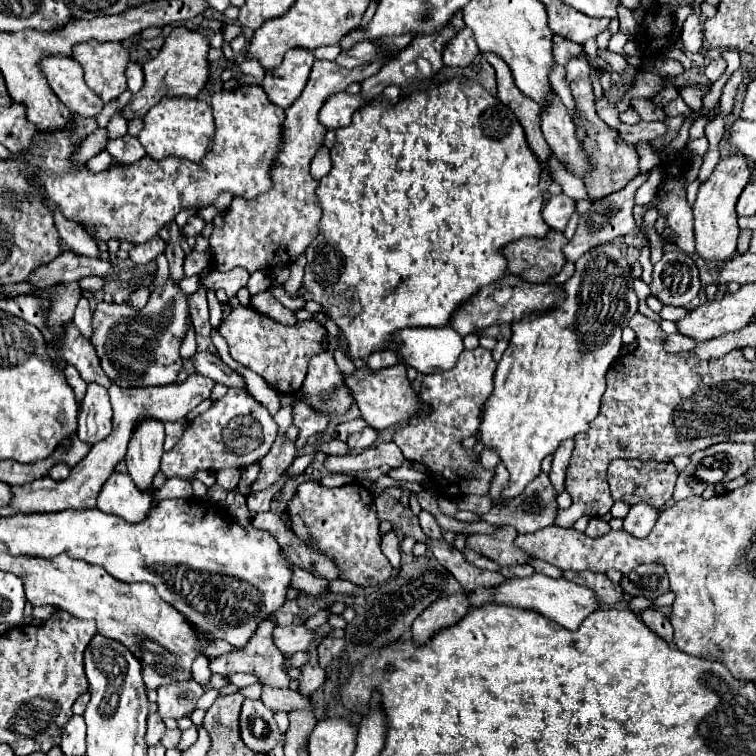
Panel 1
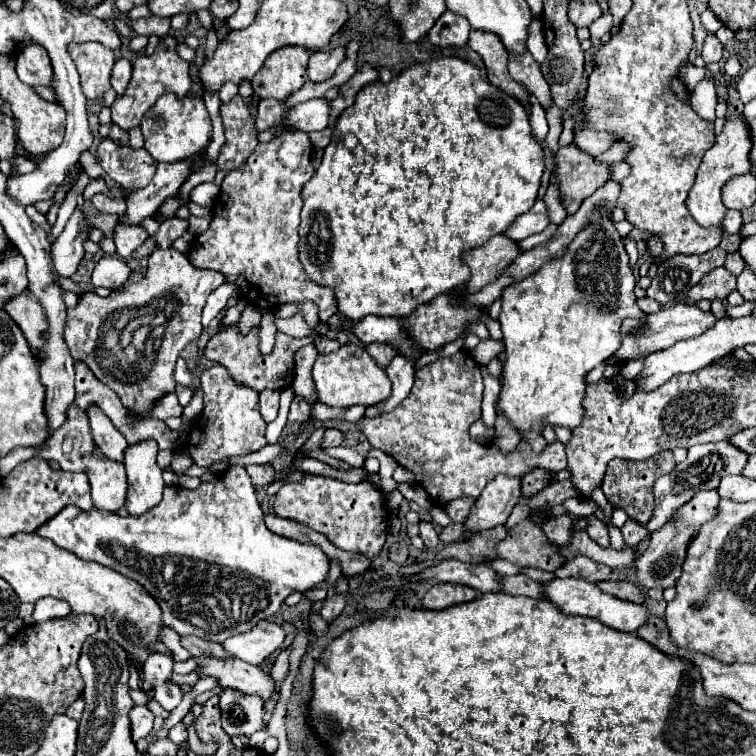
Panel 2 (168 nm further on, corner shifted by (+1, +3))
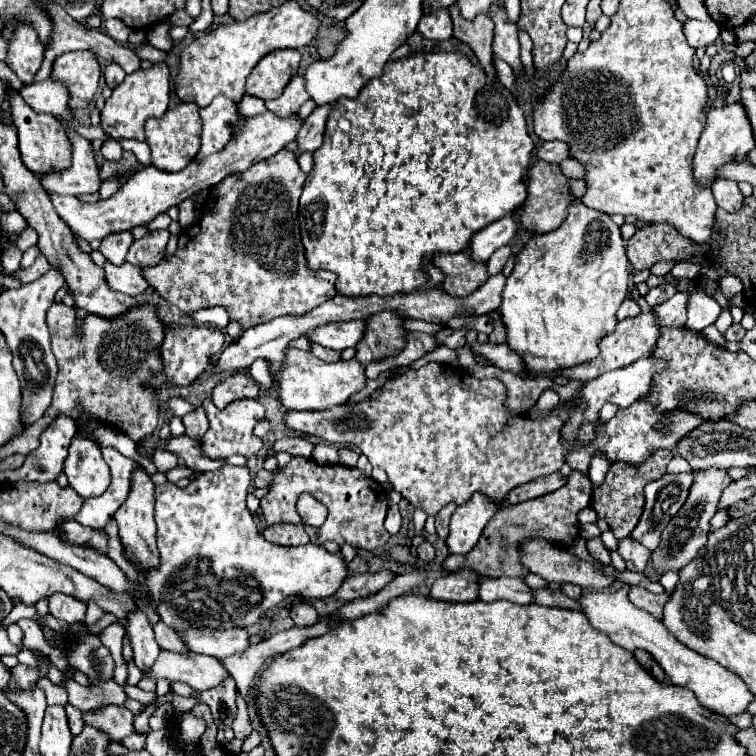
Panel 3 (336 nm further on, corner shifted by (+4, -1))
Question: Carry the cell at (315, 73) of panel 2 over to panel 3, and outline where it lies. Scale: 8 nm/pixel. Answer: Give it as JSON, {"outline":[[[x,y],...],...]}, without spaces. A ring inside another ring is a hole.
{"outline":[[[295,76],[289,86],[283,90],[283,94],[279,98],[273,100],[265,100],[265,106],[269,112],[277,114],[279,118],[289,118],[293,116],[303,102],[307,102],[309,96],[305,96],[305,84],[301,80],[301,76]]]}

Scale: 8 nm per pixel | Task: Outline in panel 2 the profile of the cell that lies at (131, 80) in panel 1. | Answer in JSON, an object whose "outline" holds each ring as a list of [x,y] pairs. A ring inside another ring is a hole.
{"outline":[[[126,58],[116,60],[112,70],[112,88],[116,90],[116,94],[122,96],[126,92],[130,78],[132,78],[132,64]]]}

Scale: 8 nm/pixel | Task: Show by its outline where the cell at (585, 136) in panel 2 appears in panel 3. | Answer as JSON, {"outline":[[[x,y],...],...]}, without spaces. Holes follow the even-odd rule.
{"outline":[[[543,142],[539,148],[537,148],[537,158],[539,160],[545,160],[545,162],[553,162],[553,164],[559,164],[561,160],[567,160],[567,150],[565,144],[561,142]]]}

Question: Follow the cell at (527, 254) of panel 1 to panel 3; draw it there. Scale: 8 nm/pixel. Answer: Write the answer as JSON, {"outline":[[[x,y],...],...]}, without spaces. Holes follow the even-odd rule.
{"outline":[[[467,252],[459,254],[433,254],[431,262],[443,272],[443,282],[441,288],[449,296],[465,298],[473,294],[485,280],[489,278],[487,274],[487,264],[483,262],[473,262]]]}

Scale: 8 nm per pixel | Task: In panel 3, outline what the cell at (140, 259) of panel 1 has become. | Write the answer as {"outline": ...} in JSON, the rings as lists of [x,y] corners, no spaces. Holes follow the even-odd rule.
{"outline":[[[121,232],[121,236],[109,236],[109,240],[101,240],[99,252],[115,266],[121,266],[125,262],[125,256],[129,252],[129,246],[133,244],[131,232]]]}

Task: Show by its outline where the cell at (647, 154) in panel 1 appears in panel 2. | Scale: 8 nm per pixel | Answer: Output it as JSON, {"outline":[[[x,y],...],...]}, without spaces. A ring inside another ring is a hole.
{"outline":[[[628,162],[612,164],[612,180],[616,180],[616,182],[622,182],[630,172],[632,172],[632,166]]]}

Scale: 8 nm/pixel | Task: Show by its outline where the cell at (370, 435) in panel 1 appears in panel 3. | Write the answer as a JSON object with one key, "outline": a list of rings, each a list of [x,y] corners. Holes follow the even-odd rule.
{"outline":[[[303,436],[281,438],[273,444],[273,452],[287,452],[291,456],[311,456],[311,450],[313,450],[313,444]]]}

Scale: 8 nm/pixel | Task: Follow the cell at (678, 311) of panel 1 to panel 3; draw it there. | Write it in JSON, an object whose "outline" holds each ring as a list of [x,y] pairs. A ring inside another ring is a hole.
{"outline":[[[625,298],[623,304],[619,306],[617,310],[617,320],[623,320],[623,318],[631,318],[631,316],[637,316],[641,310],[639,310],[639,304],[633,300],[633,298]]]}

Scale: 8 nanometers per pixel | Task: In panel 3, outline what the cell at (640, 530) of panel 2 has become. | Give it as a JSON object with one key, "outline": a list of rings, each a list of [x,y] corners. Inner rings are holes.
{"outline":[[[629,538],[619,542],[617,552],[623,556],[627,570],[631,570],[631,572],[643,572],[647,562],[651,560],[651,552],[645,552],[645,548],[641,548],[641,544],[637,544],[635,540],[629,540]]]}

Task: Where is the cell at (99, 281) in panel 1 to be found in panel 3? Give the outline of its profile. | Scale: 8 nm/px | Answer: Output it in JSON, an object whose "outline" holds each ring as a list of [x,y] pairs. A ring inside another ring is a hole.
{"outline":[[[105,262],[103,268],[105,268],[105,278],[107,278],[109,288],[113,288],[117,292],[123,292],[129,296],[139,296],[149,288],[149,284],[143,276],[143,270],[139,266],[133,266],[129,262],[125,262],[121,266],[113,266],[113,264]]]}

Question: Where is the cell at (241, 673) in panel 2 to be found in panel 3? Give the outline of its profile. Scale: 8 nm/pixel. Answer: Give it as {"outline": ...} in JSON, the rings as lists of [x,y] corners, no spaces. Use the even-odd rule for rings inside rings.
{"outline":[[[161,650],[155,664],[143,674],[149,678],[165,678],[169,682],[185,682],[195,690],[205,690],[221,684],[229,674],[221,668],[221,662],[211,656],[193,652],[169,652]]]}

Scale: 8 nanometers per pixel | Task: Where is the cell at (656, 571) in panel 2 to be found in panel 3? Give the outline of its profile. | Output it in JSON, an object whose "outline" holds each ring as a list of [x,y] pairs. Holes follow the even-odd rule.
{"outline":[[[703,470],[703,472],[697,472],[695,478],[693,478],[693,484],[689,488],[689,496],[685,500],[685,504],[681,506],[681,510],[677,514],[683,514],[683,516],[673,516],[671,522],[667,524],[667,528],[663,530],[663,536],[661,536],[661,544],[657,548],[657,552],[653,552],[651,556],[651,562],[655,566],[655,570],[659,574],[667,572],[667,570],[681,570],[683,566],[687,566],[695,556],[697,556],[697,550],[705,544],[707,540],[707,534],[709,534],[709,520],[715,516],[717,512],[717,500],[723,492],[725,486],[729,486],[733,480],[729,478],[729,474],[725,470]]]}

